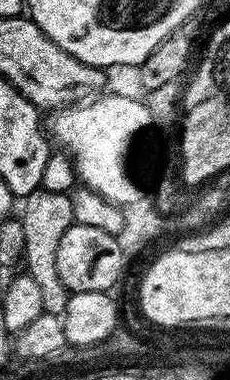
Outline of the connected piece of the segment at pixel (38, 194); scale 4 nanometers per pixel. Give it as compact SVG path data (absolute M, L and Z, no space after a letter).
M45 189L35 191L23 196L22 210L18 217L22 221L22 230L26 237L26 249L24 250L23 266L30 277L40 287L42 292L42 305L44 314L63 316L66 309L66 301L70 292L66 285L62 285L62 277L58 277L58 244L66 229L70 229L75 220L73 196L62 192L50 192Z

